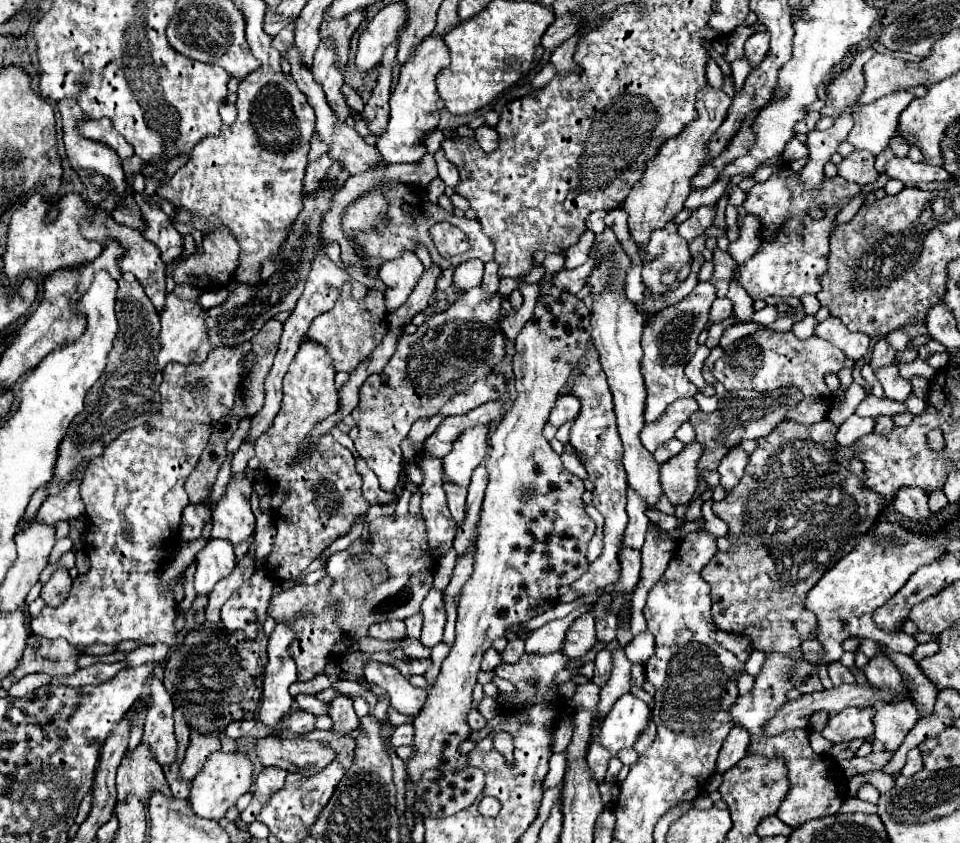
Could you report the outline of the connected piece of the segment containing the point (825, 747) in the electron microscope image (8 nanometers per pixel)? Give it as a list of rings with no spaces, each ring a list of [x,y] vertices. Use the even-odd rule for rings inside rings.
[[[810,732],[810,744],[816,754],[826,754],[832,748],[832,742],[826,740],[820,732]]]

